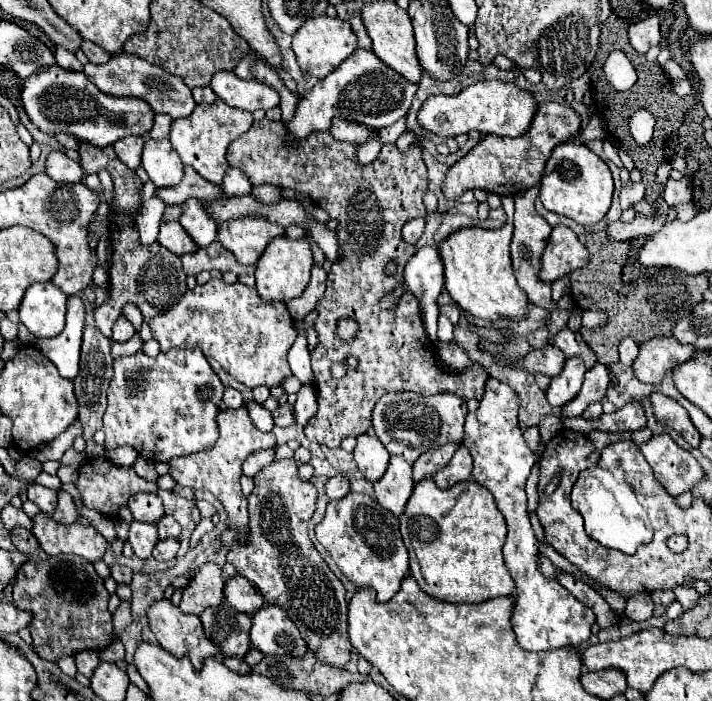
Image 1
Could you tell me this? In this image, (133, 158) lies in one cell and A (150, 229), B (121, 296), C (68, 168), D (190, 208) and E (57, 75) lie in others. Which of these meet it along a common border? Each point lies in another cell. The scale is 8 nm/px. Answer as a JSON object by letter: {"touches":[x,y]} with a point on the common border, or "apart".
{"A":"apart","B":{"touches":[120,159]},"C":"apart","D":"apart","E":{"touches":[128,135]}}

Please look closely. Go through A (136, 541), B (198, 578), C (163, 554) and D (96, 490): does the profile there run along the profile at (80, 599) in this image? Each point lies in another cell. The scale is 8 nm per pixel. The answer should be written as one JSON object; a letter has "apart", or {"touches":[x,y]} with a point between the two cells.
{"A":"apart","B":"apart","C":"apart","D":"apart"}

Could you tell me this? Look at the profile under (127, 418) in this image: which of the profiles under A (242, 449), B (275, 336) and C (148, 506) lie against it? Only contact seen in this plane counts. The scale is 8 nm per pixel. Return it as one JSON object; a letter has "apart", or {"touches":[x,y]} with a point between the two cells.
{"A":{"touches":[203,449]},"B":{"touches":[187,348]},"C":"apart"}

